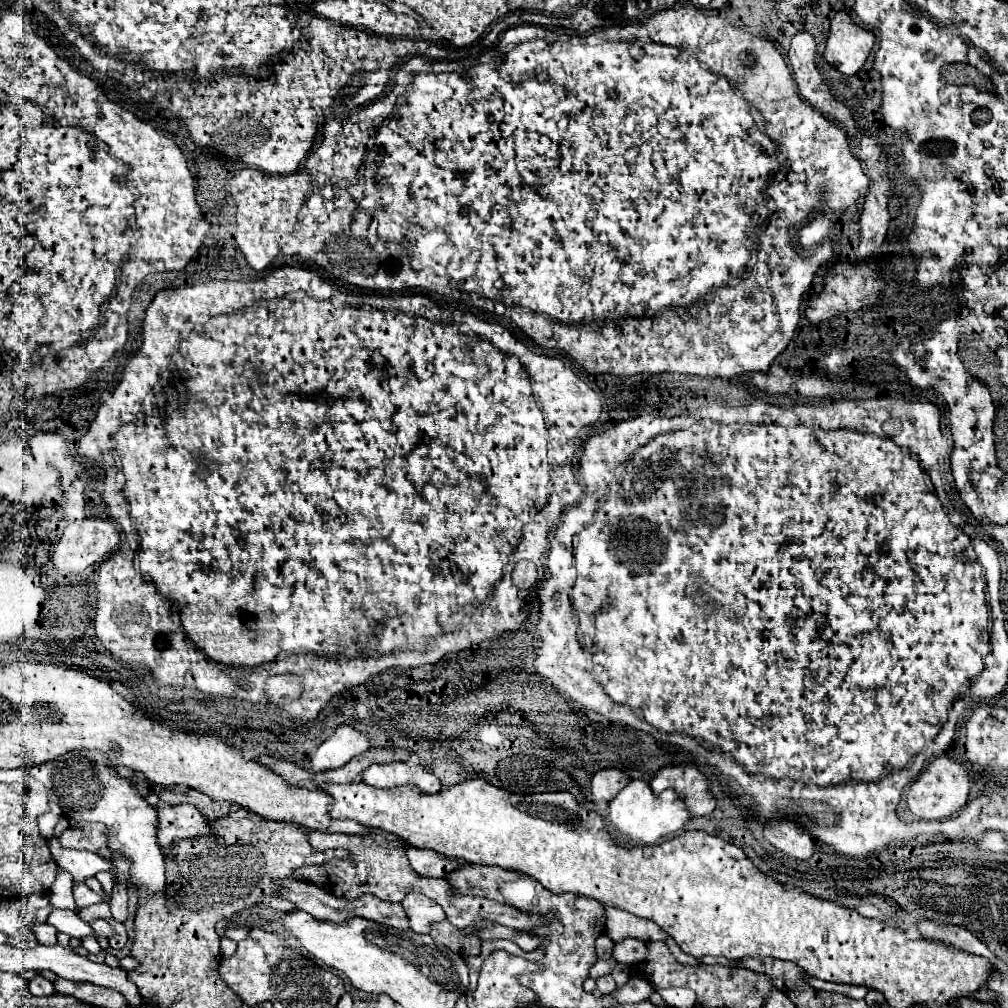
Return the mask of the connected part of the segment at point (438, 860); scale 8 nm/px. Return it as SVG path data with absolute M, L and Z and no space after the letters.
M406 847L406 855L408 855L412 869L422 877L446 877L450 871L454 871L458 867L456 859L450 861L436 851Z

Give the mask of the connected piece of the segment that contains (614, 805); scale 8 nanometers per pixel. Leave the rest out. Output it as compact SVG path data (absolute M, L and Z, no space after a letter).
M630 781L610 803L608 803L608 817L612 827L616 829L618 843L630 843L630 845L656 845L662 843L664 837L670 837L672 833L680 831L686 821L690 819L690 813L684 809L684 803L672 789L662 791L660 795L652 795L652 789L644 781Z

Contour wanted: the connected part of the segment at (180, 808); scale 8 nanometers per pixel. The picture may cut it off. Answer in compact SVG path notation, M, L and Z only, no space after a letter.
M160 803L156 807L156 811L158 811L158 845L162 847L162 851L170 851L170 845L176 839L208 835L208 821L200 815L200 811L194 805L164 805L164 803Z

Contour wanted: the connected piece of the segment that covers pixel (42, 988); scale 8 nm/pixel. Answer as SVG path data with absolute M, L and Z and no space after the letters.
M36 975L28 985L30 985L30 993L36 997L46 997L46 995L54 993L54 985L42 975Z

